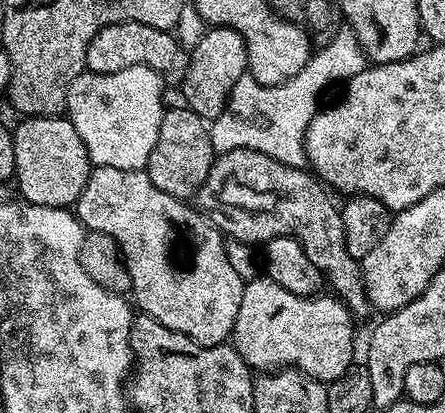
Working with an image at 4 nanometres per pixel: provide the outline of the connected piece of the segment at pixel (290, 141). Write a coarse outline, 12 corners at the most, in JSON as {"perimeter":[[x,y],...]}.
{"perimeter":[[339,29],[283,83],[247,73],[209,124],[215,152],[305,168],[326,87],[368,66]]}

